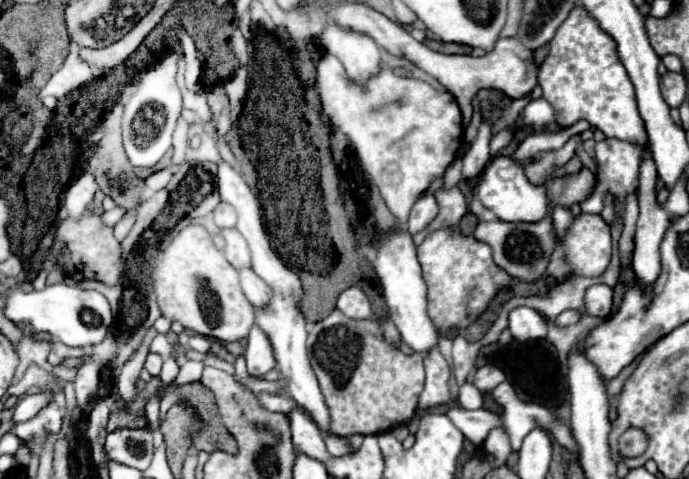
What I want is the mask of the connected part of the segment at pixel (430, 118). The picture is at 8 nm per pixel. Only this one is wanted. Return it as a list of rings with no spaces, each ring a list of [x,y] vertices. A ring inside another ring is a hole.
[[[332,54],[318,62],[316,86],[324,112],[352,140],[388,210],[400,224],[406,224],[412,204],[434,178],[444,176],[460,148],[464,130],[458,102],[450,92],[438,92],[422,80],[396,76],[390,68],[382,68],[364,90],[346,76],[340,60]]]

